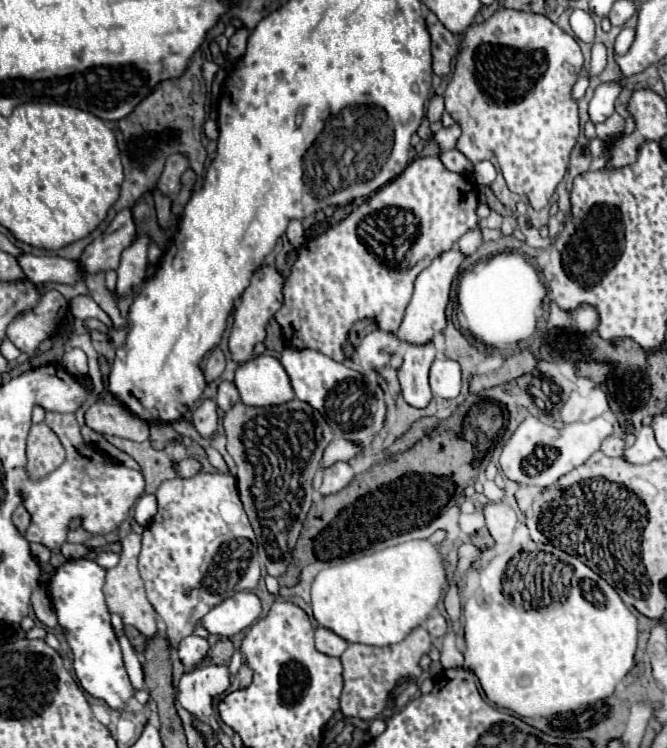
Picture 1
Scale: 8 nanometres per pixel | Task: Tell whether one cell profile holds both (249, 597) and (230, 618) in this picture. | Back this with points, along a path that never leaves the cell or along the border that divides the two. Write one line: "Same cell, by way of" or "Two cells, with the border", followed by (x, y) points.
Same cell, by way of (234, 614)

